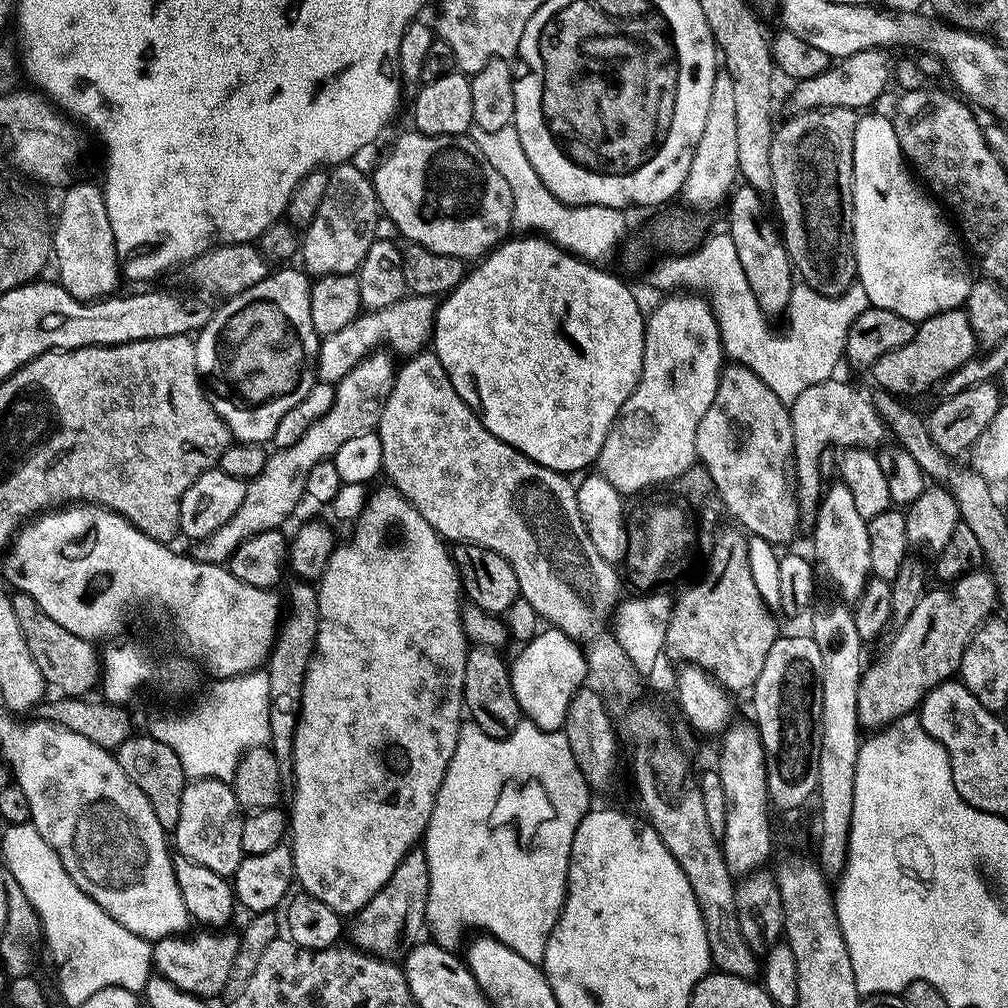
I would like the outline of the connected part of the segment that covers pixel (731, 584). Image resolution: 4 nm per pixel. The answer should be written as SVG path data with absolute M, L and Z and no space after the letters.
M739 531L736 532L717 535L706 557L708 569L704 577L697 584L690 585L680 597L675 597L664 639L666 656L680 660L681 665L693 664L695 668L701 668L732 694L737 694L743 688L744 691L750 690L756 685L758 674L762 674L762 665L766 662L766 654L770 654L770 646L774 646L778 635L776 620L772 617L773 609L758 594L758 586L754 586L754 574L750 574L748 541Z

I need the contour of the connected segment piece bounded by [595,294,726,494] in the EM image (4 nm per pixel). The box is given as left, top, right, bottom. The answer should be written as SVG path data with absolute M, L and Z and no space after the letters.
M700 294L672 295L676 296L662 301L652 313L647 313L640 380L636 383L636 389L628 396L628 401L620 407L620 415L608 431L606 442L595 463L599 475L604 476L606 482L610 482L610 486L614 486L614 490L621 494L640 494L653 486L663 486L694 467L698 460L695 430L714 400L722 367L726 362L718 324L707 299Z

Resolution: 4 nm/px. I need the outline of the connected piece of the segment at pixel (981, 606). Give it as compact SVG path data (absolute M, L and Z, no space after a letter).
M984 570L965 572L957 580L945 583L940 588L929 587L924 597L914 606L910 618L895 629L896 637L888 644L881 660L876 660L872 665L863 669L860 685L858 686L858 718L861 725L868 730L879 730L903 716L915 713L919 709L920 701L932 687L944 680L953 679L957 675L962 654L968 645L968 639L976 629L993 615L992 607L997 607L996 587L991 576Z

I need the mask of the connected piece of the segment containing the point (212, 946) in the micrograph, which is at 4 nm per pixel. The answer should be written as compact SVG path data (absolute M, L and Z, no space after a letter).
M196 930L191 934L167 936L152 944L152 967L155 975L166 978L183 992L201 998L213 998L228 986L230 968L238 954L239 935L232 930Z

